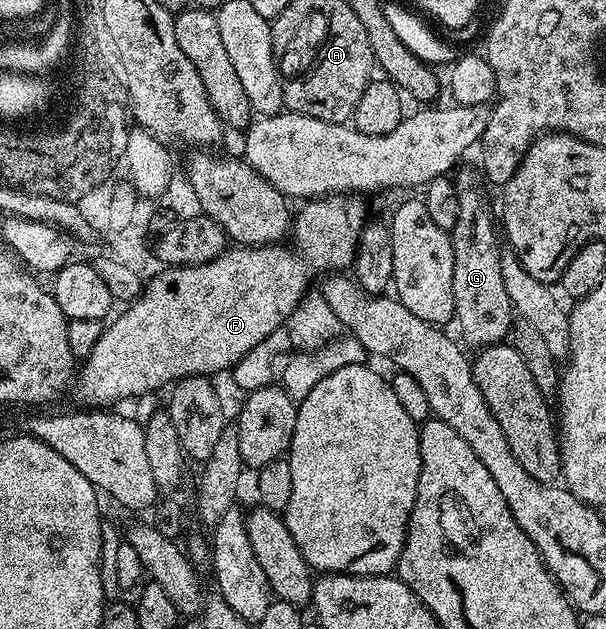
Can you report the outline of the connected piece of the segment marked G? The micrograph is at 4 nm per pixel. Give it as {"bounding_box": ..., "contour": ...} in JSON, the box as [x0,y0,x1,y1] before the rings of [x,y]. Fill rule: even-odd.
{"bounding_box":[450,167,514,350],"contour":[[[475,167],[463,168],[454,176],[458,190],[458,222],[454,222],[450,233],[454,250],[454,320],[457,325],[460,323],[463,343],[473,344],[473,349],[479,350],[509,339],[514,309],[502,282],[502,240],[498,235],[497,217],[496,220],[492,217],[492,208],[480,189],[481,173]]]}

